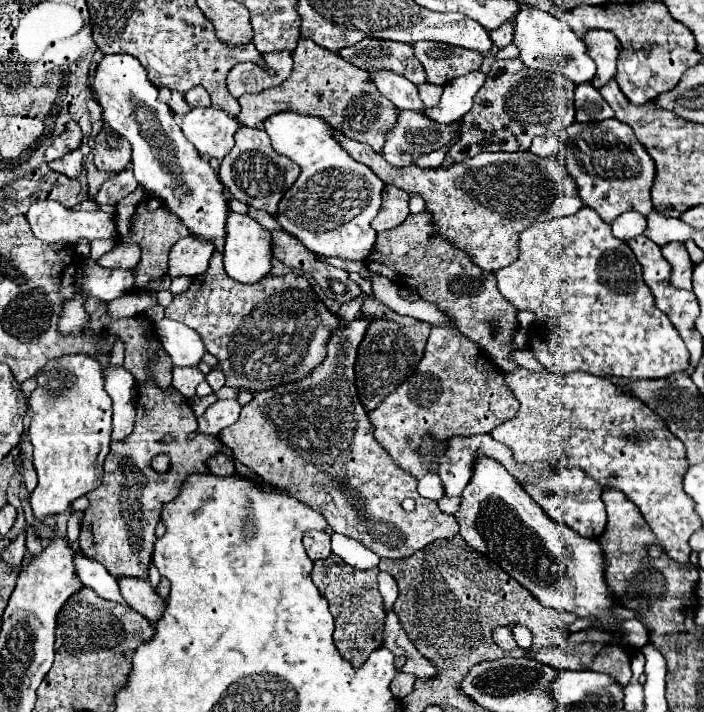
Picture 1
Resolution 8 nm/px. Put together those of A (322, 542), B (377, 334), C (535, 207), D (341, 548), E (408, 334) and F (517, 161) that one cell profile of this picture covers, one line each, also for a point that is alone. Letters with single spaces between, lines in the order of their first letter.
A
B E
C F
D

